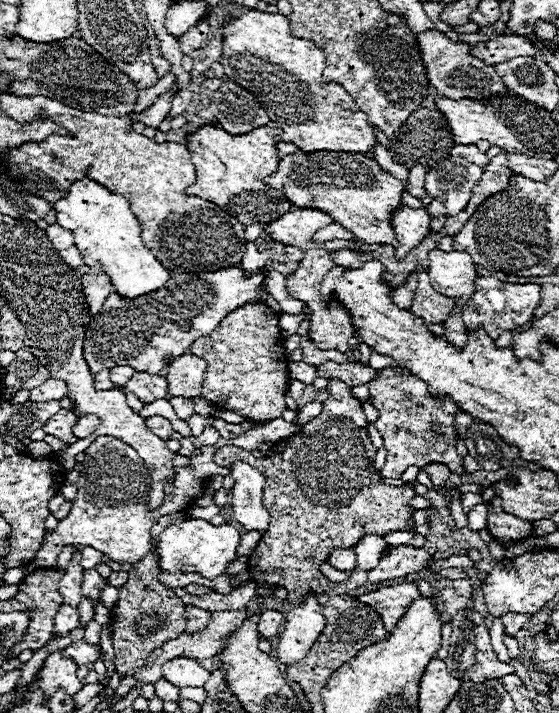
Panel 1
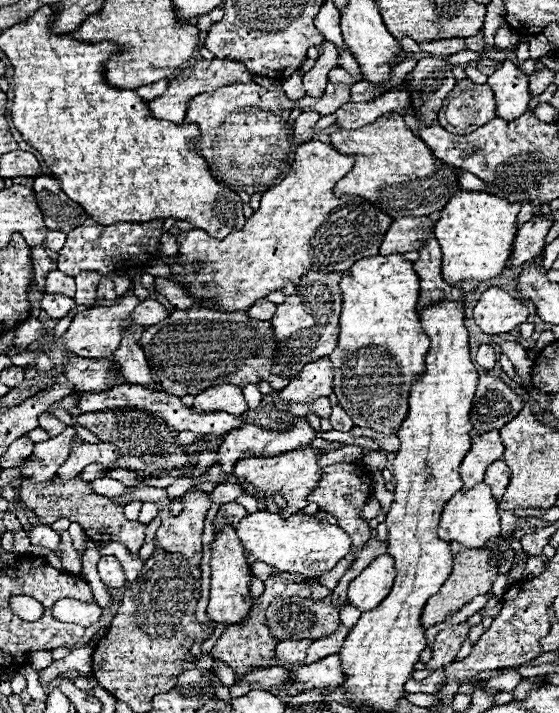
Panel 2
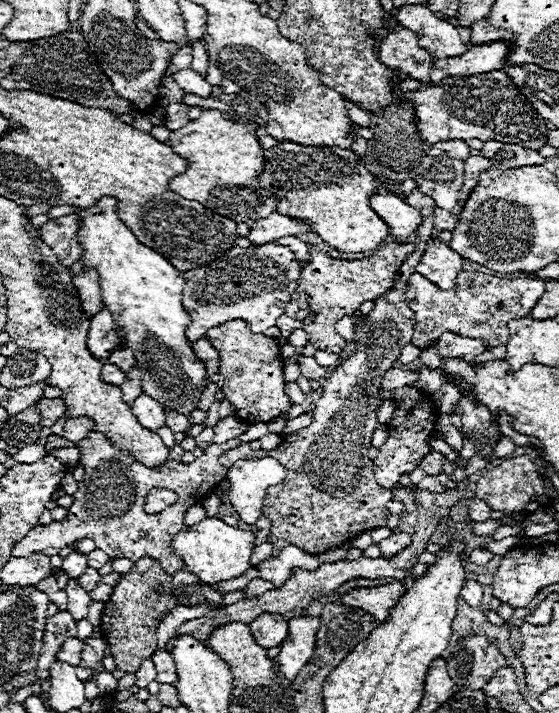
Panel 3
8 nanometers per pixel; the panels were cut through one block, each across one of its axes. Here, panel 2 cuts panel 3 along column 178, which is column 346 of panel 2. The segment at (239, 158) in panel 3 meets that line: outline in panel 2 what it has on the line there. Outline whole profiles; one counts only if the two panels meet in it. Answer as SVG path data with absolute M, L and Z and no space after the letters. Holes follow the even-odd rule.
M400 114L380 116L374 124L346 130L334 128L330 144L340 154L358 156L350 174L346 174L336 186L336 196L362 196L370 204L376 204L384 214L392 218L404 216L430 216L440 212L442 206L460 190L456 170L448 168L432 156L426 144L414 136Z

